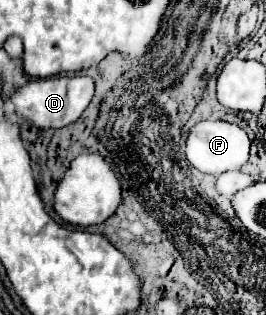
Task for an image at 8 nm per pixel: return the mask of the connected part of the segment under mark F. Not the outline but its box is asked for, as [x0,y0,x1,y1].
[186,121,250,173]

